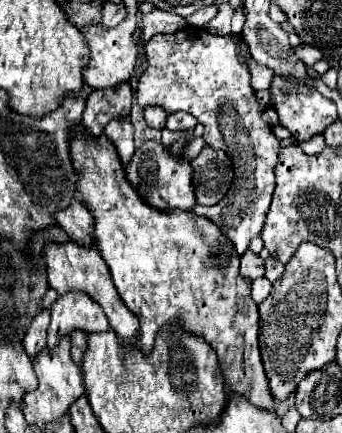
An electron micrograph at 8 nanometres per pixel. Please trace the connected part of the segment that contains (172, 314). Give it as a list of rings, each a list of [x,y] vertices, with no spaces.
[[[77,126],[71,154],[79,174],[79,200],[95,214],[95,240],[99,244],[99,252],[111,270],[121,300],[141,322],[137,344],[143,354],[153,350],[155,336],[163,324],[179,322],[185,332],[203,338],[217,352],[219,368],[229,392],[241,394],[253,406],[273,412],[275,398],[269,390],[269,380],[263,370],[257,340],[259,312],[255,300],[251,298],[251,280],[241,278],[239,274],[239,254],[233,250],[233,244],[227,242],[223,232],[203,216],[185,214],[183,210],[177,210],[177,214],[157,214],[157,210],[149,210],[149,206],[137,198],[133,186],[129,186],[125,170],[121,170],[121,162],[117,162],[117,150],[113,150],[109,138],[101,136],[95,142],[85,140],[81,126]]]

